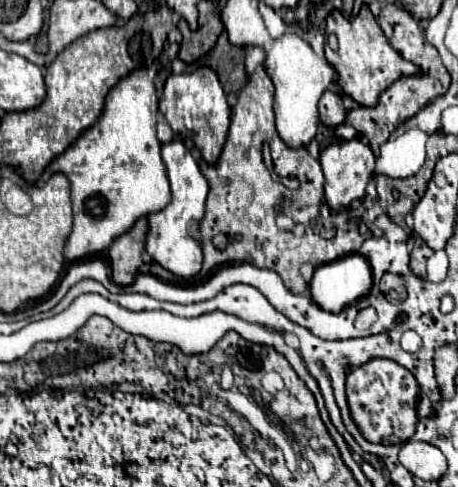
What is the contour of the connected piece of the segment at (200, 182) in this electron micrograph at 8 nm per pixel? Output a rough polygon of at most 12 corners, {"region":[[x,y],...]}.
{"region":[[182,140],[162,146],[172,202],[148,216],[146,252],[176,276],[202,268],[190,224],[210,192]]}

